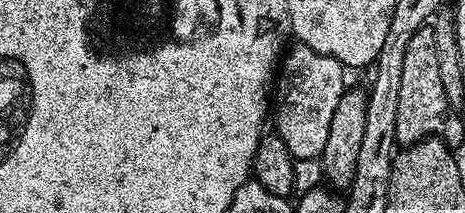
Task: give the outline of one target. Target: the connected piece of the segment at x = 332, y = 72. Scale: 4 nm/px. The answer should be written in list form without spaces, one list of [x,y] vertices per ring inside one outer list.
[[[296,42],[294,46],[288,51],[286,48],[281,59],[281,66],[277,71],[277,91],[279,87],[280,99],[279,104],[276,107],[274,104],[273,107],[274,130],[281,137],[281,141],[285,141],[285,146],[289,148],[289,153],[296,161],[318,160],[325,149],[325,140],[329,138],[329,124],[333,122],[333,112],[337,110],[337,105],[345,90],[345,84],[343,84],[345,68],[333,57],[329,57],[325,53],[317,53],[317,49],[309,49],[300,42]]]

